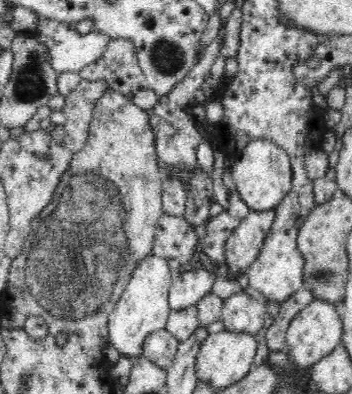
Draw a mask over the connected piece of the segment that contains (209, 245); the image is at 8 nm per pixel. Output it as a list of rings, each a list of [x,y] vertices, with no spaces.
[[[228,210],[222,211],[217,216],[211,217],[206,223],[206,236],[202,240],[204,254],[212,262],[225,264],[224,243],[230,233],[240,224],[241,219],[232,216]]]

